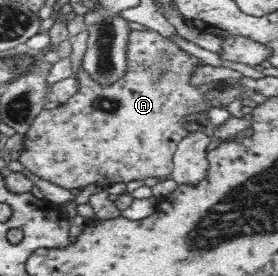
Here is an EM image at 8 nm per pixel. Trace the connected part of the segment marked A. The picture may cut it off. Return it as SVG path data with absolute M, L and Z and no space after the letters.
M132 30L127 41L126 73L122 79L99 85L90 79L89 73L80 69L76 71L79 90L67 99L67 103L56 109L43 110L30 129L23 134L23 149L19 161L25 169L46 181L56 183L64 189L86 187L90 183L107 188L113 183L145 180L147 177L164 179L173 170L173 155L177 145L191 131L182 128L186 121L198 121L203 129L206 111L214 109L210 101L204 101L203 94L210 89L226 87L228 80L222 79L194 87L190 75L194 67L202 67L201 61L191 53L180 50L174 39L162 38L158 32L150 30Z

